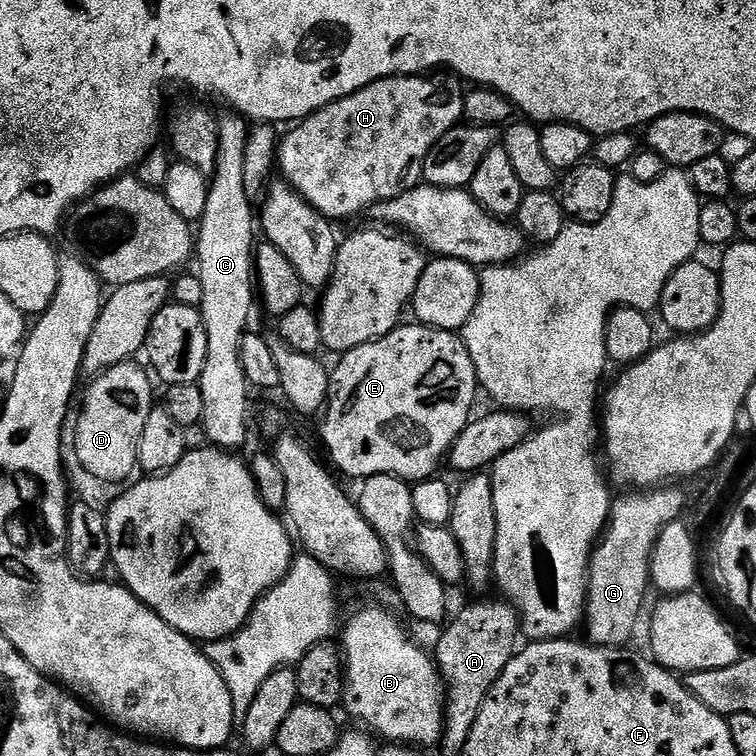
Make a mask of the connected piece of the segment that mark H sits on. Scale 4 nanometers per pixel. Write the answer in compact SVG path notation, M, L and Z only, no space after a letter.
M421 74L418 76L387 76L381 80L375 80L370 86L358 90L341 100L335 100L332 104L327 104L325 108L319 108L311 116L299 121L295 125L293 132L283 133L279 141L278 168L284 171L283 179L295 188L310 206L327 216L333 222L348 220L351 216L356 216L359 212L367 213L375 204L381 204L387 200L398 198L398 194L406 194L410 189L417 188L424 179L424 167L426 158L434 150L434 146L449 132L451 128L457 127L464 120L464 97L466 95L465 85L459 76L455 74Z

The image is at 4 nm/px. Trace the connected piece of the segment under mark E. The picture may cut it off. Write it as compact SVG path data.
M407 322L401 323L390 334L386 334L377 340L366 342L354 350L343 353L343 355L337 359L340 361L337 362L336 368L334 364L334 367L331 369L332 385L328 391L328 403L322 413L322 419L324 419L324 421L320 424L320 440L324 443L324 448L328 451L329 458L332 459L333 465L331 464L331 467L335 469L341 477L353 476L357 482L363 481L369 476L378 475L397 476L409 482L431 480L439 473L436 471L439 470L440 463L442 465L445 463L448 453L452 451L452 443L456 441L458 434L462 434L462 430L468 425L468 421L473 419L474 411L472 412L472 407L476 404L478 381L476 371L474 370L474 362L466 350L463 339L455 332L438 330L437 328L427 328L427 326L419 322L411 323L412 324L407 324Z

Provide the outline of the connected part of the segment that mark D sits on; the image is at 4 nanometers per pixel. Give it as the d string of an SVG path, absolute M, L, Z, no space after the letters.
M129 362L106 369L89 383L76 420L76 460L96 480L116 484L137 471L138 442L154 407L153 377L145 372L136 362Z

